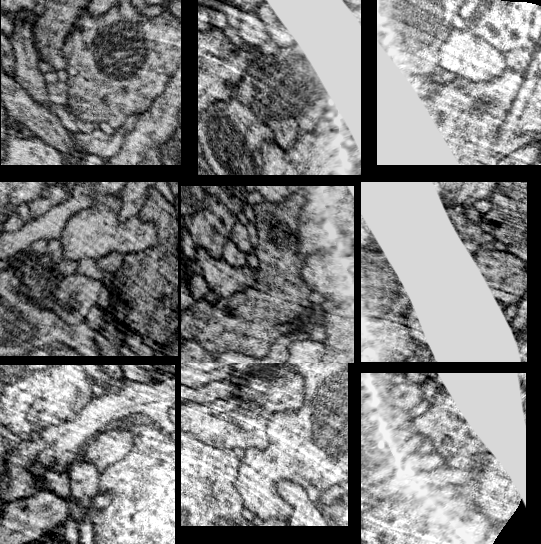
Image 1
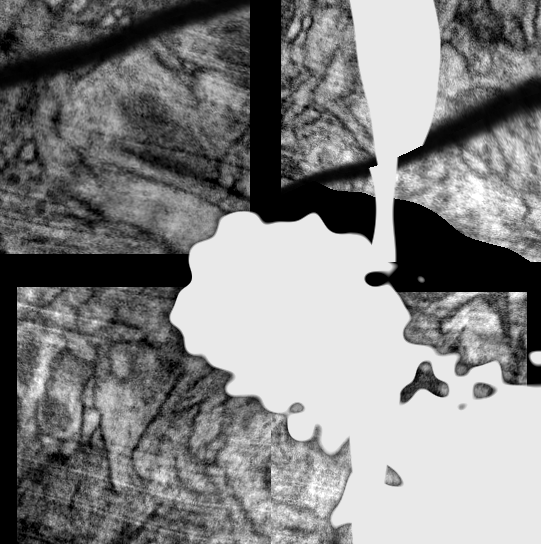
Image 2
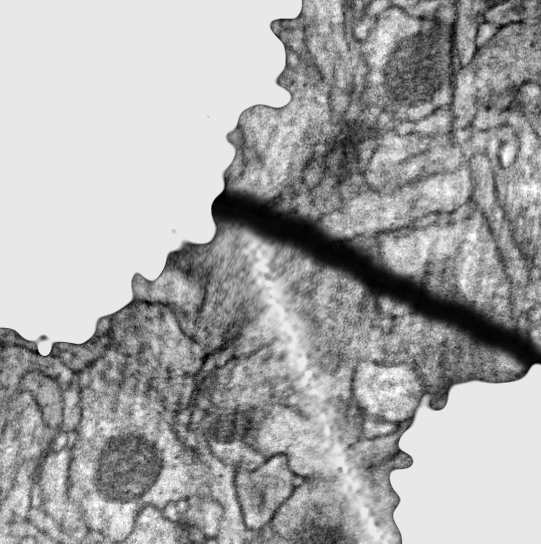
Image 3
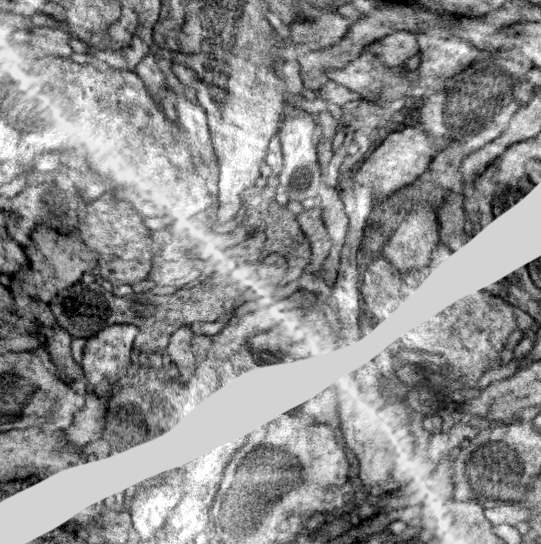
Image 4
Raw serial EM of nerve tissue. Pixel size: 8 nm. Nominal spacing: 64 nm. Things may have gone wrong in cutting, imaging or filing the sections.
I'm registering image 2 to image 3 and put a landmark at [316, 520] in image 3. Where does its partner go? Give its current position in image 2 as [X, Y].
[225, 32]

